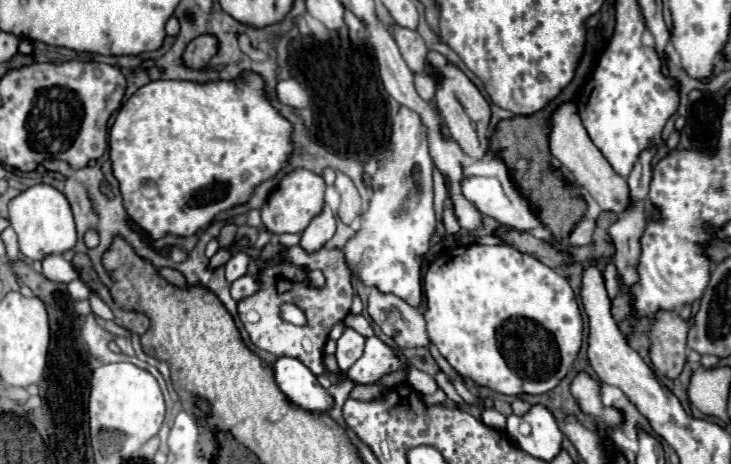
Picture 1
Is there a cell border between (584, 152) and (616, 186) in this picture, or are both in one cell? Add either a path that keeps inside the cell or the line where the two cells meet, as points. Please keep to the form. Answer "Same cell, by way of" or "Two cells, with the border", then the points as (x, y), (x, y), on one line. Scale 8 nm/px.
Same cell, by way of (597, 173)

